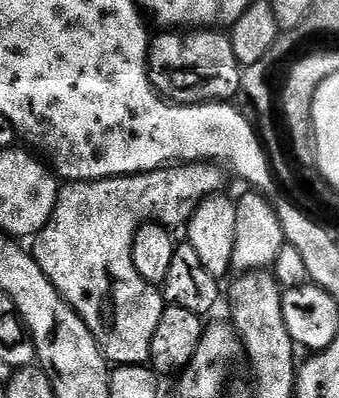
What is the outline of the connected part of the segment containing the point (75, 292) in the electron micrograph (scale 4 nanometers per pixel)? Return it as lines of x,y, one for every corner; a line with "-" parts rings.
204,163
178,164
134,176
74,180
58,191
57,205
50,220
32,241
31,255
37,259
43,274
47,274
57,293
89,327
99,350
110,365
149,364
151,338
155,338
155,326
159,326
159,318
163,318
163,310
167,306
164,295
154,285
139,278
139,272
135,270
131,258
135,234
144,224
159,224
170,230
176,229
176,224
188,225
193,217
193,209
205,197
222,191
220,174
216,167

